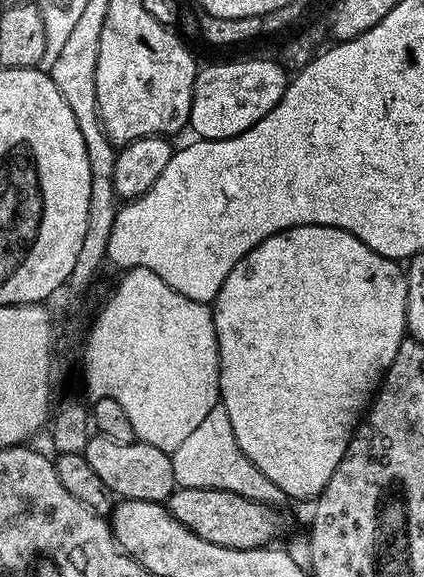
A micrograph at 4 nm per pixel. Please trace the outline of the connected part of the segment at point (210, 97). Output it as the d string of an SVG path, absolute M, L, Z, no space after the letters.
M246 58L243 62L203 65L194 81L189 129L195 130L199 139L215 142L255 126L284 96L288 85L287 71L274 62L266 58Z

